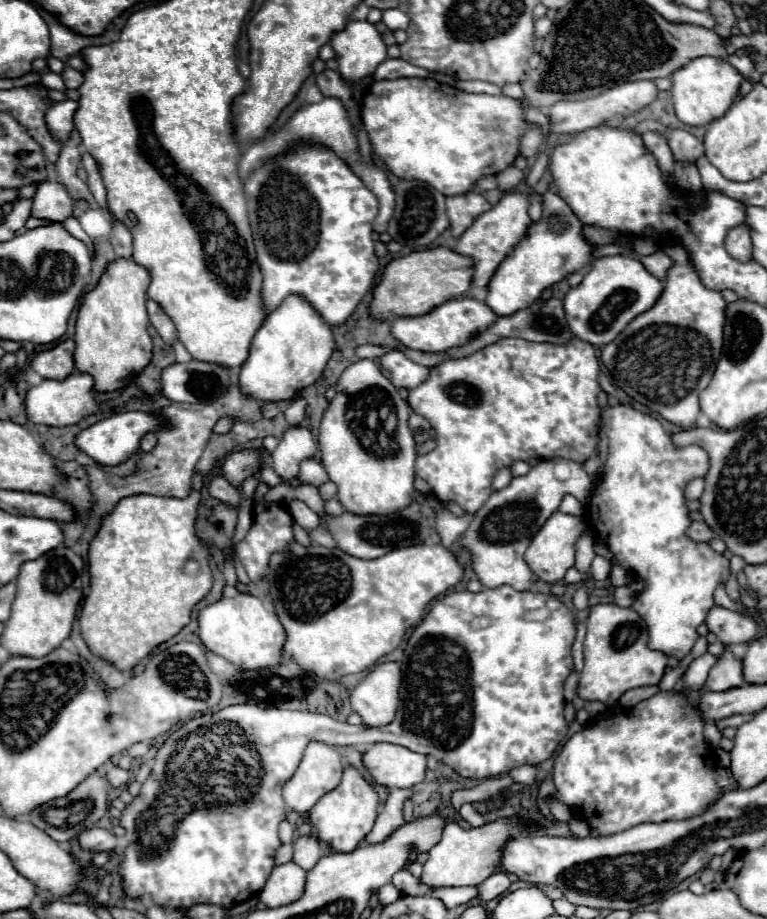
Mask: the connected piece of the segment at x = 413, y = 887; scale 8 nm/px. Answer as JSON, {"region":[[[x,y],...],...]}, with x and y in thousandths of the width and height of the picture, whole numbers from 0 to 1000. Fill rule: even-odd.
{"region":[[[522,948],[511,954],[511,963],[527,974],[558,974],[561,965],[550,965],[550,959],[542,956],[535,948]]]}

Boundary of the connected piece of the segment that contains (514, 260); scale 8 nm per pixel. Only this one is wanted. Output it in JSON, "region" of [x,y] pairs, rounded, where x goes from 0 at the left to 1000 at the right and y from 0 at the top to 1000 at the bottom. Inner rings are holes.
{"region":[[[712,208],[707,212],[707,230],[717,230],[717,232],[733,232],[741,240],[743,247],[725,256],[714,249],[714,236],[707,236],[701,243],[694,243],[688,247],[686,260],[681,260],[681,264],[675,264],[675,269],[670,269],[668,277],[662,277],[649,295],[644,297],[641,306],[636,308],[636,323],[634,323],[634,332],[652,345],[662,345],[670,343],[670,338],[678,338],[681,334],[688,334],[691,330],[696,330],[709,314],[720,312],[722,308],[733,306],[738,299],[759,295],[764,291],[769,291],[772,282],[774,282],[774,271],[777,267],[764,264],[761,256],[759,256],[759,247],[761,243],[748,234],[748,230],[738,223],[735,227],[730,225],[730,217],[725,210]]]}

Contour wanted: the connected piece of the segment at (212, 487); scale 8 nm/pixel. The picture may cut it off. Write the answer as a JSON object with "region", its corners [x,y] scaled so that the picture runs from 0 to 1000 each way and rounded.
{"region":[[[276,519],[274,523],[271,523],[271,536],[274,536],[274,541],[279,541],[279,543],[287,543],[287,545],[295,545],[295,547],[300,547],[300,550],[305,550],[305,552],[310,552],[310,547],[313,547],[313,532],[305,532],[292,519]]]}

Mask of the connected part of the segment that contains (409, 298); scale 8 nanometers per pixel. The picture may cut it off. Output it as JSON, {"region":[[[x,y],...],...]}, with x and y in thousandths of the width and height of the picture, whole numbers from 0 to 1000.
{"region":[[[584,269],[540,273],[529,280],[511,282],[498,297],[495,308],[485,317],[480,343],[488,349],[514,345],[545,345],[561,341],[566,334],[608,321],[615,306],[615,282],[592,275]]]}

